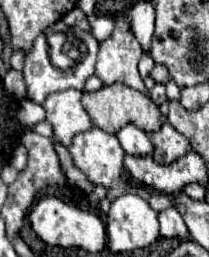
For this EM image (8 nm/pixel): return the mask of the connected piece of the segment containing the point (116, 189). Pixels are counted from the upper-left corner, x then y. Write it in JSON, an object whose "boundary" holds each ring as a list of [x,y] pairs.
{"boundary":[[[92,127],[90,131],[86,133],[80,133],[74,137],[72,145],[70,145],[70,155],[74,159],[74,165],[88,177],[88,181],[92,181],[94,185],[104,185],[108,189],[108,201],[114,201],[116,197],[124,195],[124,193],[136,193],[140,195],[142,199],[148,201],[148,205],[154,209],[154,211],[164,211],[168,207],[174,207],[174,193],[162,193],[162,191],[156,191],[156,189],[148,189],[144,185],[136,185],[136,183],[128,183],[124,185],[124,179],[120,177],[122,173],[122,159],[124,159],[124,151],[120,147],[120,141],[112,135],[112,133],[106,133],[98,127]]]}

